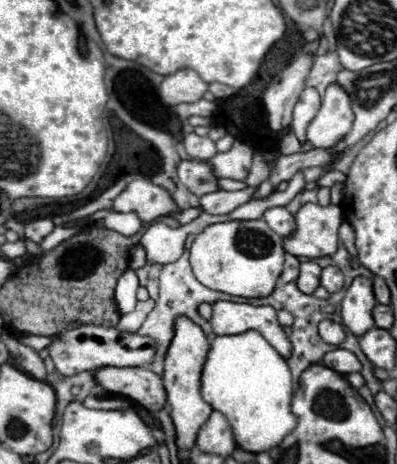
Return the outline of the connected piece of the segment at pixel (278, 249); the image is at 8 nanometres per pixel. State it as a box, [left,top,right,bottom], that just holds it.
[191,220,283,298]

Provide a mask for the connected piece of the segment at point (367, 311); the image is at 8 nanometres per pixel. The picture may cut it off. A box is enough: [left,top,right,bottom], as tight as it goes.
[343,276,377,338]

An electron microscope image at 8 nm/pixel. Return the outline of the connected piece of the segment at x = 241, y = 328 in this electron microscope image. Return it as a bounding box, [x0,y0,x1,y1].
[211,300,293,360]

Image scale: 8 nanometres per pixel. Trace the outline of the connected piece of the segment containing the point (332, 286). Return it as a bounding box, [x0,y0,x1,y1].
[321,266,343,292]

